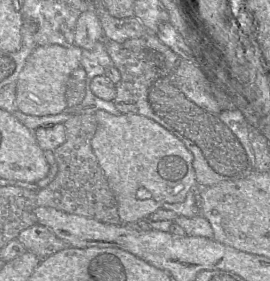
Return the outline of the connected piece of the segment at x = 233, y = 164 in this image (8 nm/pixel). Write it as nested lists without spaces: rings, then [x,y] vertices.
[[[152,32],[124,42],[106,39],[104,43],[113,65],[121,75],[113,100],[117,110],[122,114],[134,113],[148,117],[178,137],[193,155],[192,166],[197,186],[209,187],[223,181],[243,179],[254,171],[250,124],[237,109],[231,96],[214,83],[195,60],[182,58]]]

